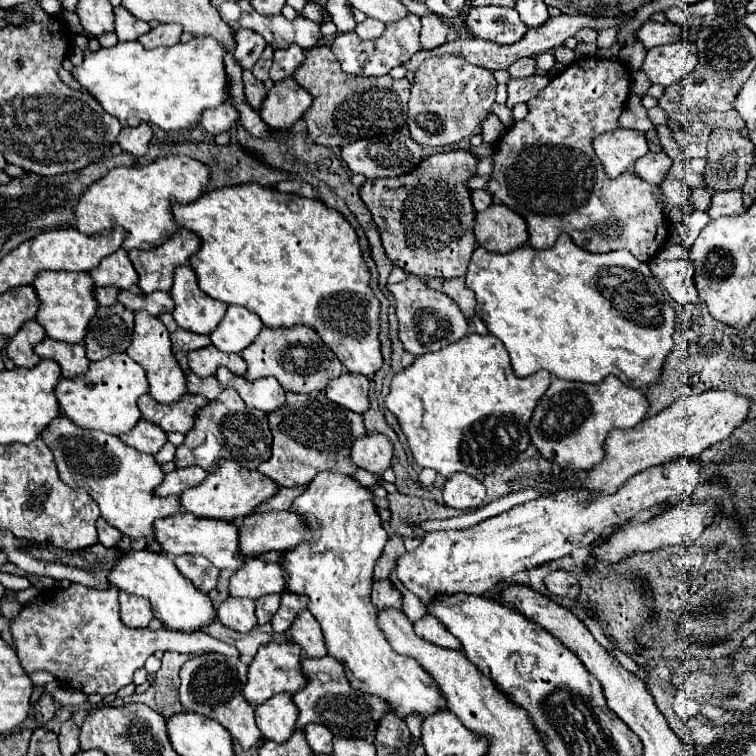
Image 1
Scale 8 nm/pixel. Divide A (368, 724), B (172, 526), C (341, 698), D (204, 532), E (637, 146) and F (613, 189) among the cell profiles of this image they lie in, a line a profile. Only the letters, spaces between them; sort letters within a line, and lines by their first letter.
A C
B D
E
F

